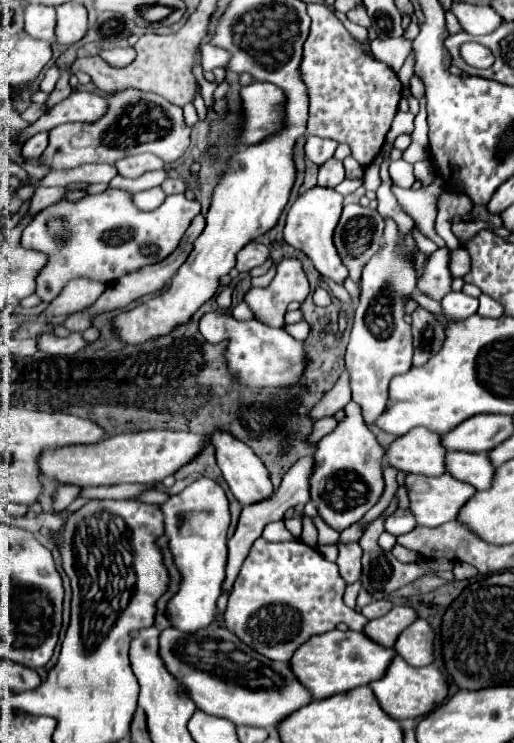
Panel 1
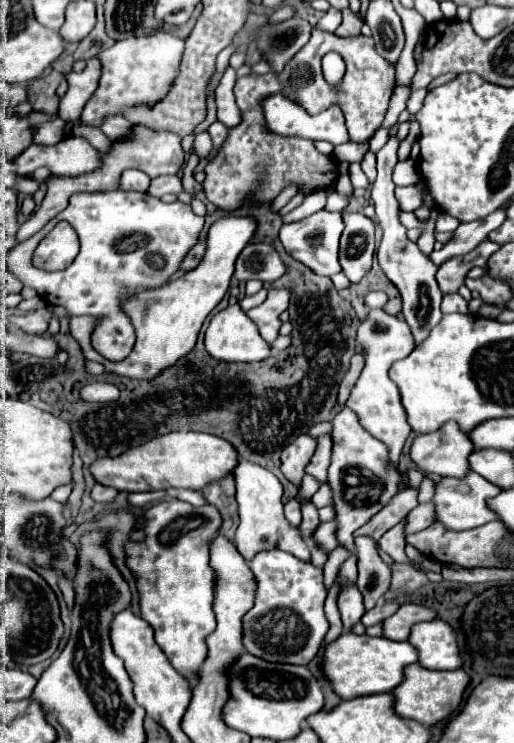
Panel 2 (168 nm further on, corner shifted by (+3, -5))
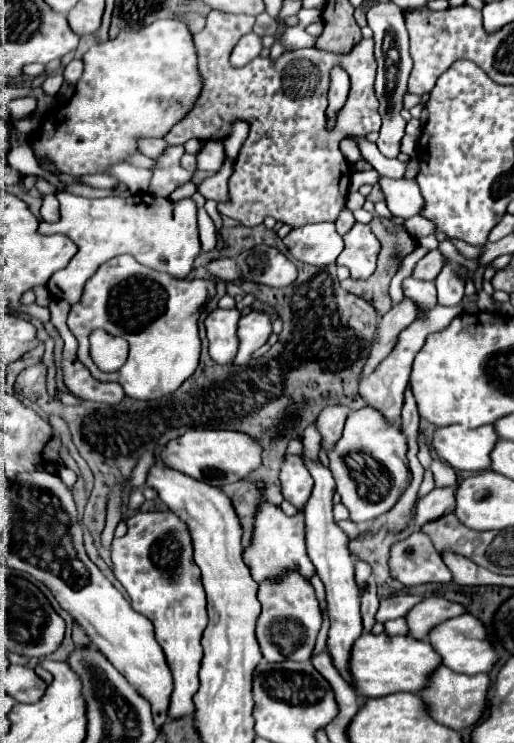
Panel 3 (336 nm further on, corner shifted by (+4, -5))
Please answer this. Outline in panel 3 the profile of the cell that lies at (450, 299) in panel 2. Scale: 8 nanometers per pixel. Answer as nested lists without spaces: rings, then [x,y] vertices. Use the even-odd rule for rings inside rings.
[[[446,263],[442,273],[436,277],[436,289],[438,289],[438,303],[444,307],[454,307],[462,303],[464,297],[464,279],[460,279],[452,265]]]

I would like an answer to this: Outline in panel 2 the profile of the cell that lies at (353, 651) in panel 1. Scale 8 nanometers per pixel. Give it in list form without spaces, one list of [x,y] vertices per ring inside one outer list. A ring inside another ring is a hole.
[[[343,633],[337,641],[327,645],[323,671],[325,671],[327,679],[331,679],[333,691],[337,695],[341,695],[341,699],[355,699],[361,695],[393,691],[405,679],[403,669],[411,663],[417,663],[417,657],[419,657],[417,649],[407,641],[399,643],[399,641],[391,641],[387,637]]]

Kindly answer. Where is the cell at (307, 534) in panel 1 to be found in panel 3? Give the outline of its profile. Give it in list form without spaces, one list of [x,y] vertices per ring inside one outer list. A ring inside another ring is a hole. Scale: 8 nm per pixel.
[[[286,455],[280,471],[280,483],[284,499],[296,505],[298,511],[304,509],[308,503],[308,495],[312,493],[312,477],[306,471],[306,465],[300,455]]]

